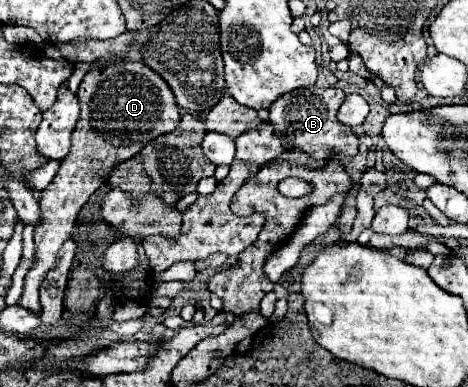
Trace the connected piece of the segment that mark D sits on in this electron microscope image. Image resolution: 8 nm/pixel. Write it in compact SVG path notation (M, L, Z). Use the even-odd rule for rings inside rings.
M118 62L118 64L106 66L106 68L90 68L90 72L84 76L78 92L76 92L76 96L80 100L82 110L80 110L80 120L78 120L78 124L76 124L76 128L72 132L72 150L62 160L60 170L54 176L54 180L48 184L48 188L40 192L42 224L34 232L36 260L34 260L34 266L28 270L28 274L24 278L24 292L22 292L20 300L18 300L18 306L30 310L36 316L40 316L40 304L38 304L40 284L46 278L46 272L50 272L50 268L54 268L56 252L70 238L70 232L74 228L74 220L76 220L76 214L80 212L80 208L108 180L110 172L122 160L128 160L128 158L136 156L150 140L154 140L160 134L172 132L180 122L180 108L178 108L178 104L174 100L174 94L170 92L170 86L166 84L166 80L162 80L158 76L158 72L154 72L152 68L148 68L142 62Z

